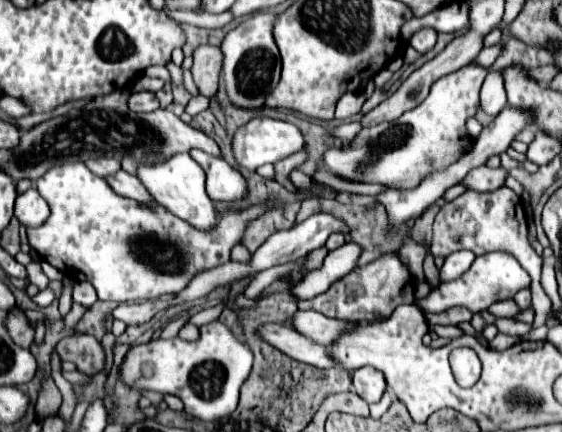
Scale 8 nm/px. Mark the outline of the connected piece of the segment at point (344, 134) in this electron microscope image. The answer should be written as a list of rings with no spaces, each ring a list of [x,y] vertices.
[[[342,123],[342,125],[338,125],[338,127],[336,127],[334,135],[350,141],[350,139],[360,131],[360,129],[362,129],[362,125],[360,125],[360,123]]]

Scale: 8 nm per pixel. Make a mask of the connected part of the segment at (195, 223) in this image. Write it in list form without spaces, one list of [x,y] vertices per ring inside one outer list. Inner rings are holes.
[[[174,155],[160,165],[138,165],[138,179],[144,183],[144,187],[148,187],[158,205],[166,207],[170,213],[184,219],[192,227],[200,231],[210,231],[216,227],[218,211],[214,209],[212,199],[206,195],[206,175],[190,155]]]

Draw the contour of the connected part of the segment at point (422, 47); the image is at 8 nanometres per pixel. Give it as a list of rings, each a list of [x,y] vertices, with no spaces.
[[[422,27],[420,31],[416,31],[410,39],[410,45],[418,51],[418,53],[426,53],[430,51],[434,45],[436,45],[436,37],[438,37],[438,31],[436,29],[430,29],[430,27]]]

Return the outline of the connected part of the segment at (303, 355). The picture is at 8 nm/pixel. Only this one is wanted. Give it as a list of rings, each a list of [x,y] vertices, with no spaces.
[[[272,323],[266,327],[260,327],[260,335],[274,345],[276,349],[280,349],[282,353],[286,353],[288,357],[320,367],[320,369],[330,369],[330,367],[338,367],[338,363],[332,359],[328,347],[320,345],[320,343],[312,343],[312,339],[300,335],[292,325],[288,323]]]

